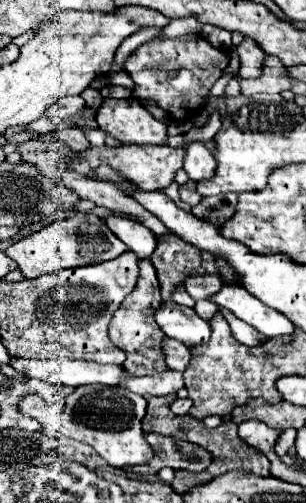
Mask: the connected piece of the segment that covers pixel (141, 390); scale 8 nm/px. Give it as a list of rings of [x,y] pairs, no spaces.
[[[164,371],[150,377],[126,377],[120,381],[120,387],[138,395],[170,395],[184,387],[182,373]]]

